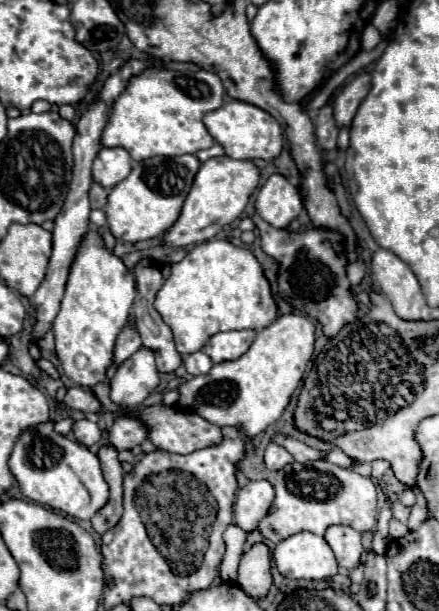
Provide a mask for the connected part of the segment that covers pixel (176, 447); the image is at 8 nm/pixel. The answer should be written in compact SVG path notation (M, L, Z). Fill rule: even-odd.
M153 406L153 408L145 408L137 414L147 426L149 426L149 440L165 452L173 452L173 454L191 454L195 450L201 448L209 448L209 446L217 446L221 442L221 428L203 420L199 414L195 412L179 412L179 408L165 408L165 406Z

